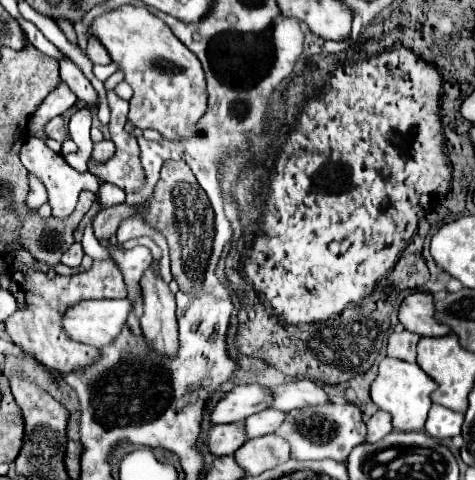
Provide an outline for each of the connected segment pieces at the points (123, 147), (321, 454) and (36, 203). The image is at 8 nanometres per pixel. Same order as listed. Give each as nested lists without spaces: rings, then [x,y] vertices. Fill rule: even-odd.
[[[108,91],[108,103],[110,103],[110,139],[116,145],[114,157],[106,163],[87,162],[88,170],[96,177],[118,185],[126,193],[134,193],[140,187],[144,187],[146,175],[138,159],[138,143],[136,137],[124,131],[126,115],[128,115],[128,101],[120,99],[114,91]]]
[[[328,401],[324,405],[312,405],[304,409],[292,409],[284,423],[278,427],[274,435],[280,435],[290,443],[290,451],[294,459],[334,459],[334,461],[346,461],[352,447],[364,443],[366,437],[366,425],[362,421],[362,411],[346,401]],[[322,433],[334,433],[336,435],[322,435]]]
[[[30,175],[30,193],[26,199],[26,207],[32,211],[38,211],[44,203],[46,203],[46,189],[36,177]]]

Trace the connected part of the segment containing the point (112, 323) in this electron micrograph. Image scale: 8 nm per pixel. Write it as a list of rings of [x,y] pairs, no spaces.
[[[128,299],[82,301],[64,313],[62,327],[70,339],[100,349],[114,341],[130,309]]]

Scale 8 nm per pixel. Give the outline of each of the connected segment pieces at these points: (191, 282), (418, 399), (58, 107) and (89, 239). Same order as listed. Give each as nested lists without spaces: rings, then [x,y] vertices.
[[[166,161],[162,165],[160,181],[154,189],[154,197],[144,203],[146,219],[160,229],[170,247],[172,275],[182,291],[190,291],[202,285],[206,261],[212,251],[212,235],[214,235],[214,213],[212,205],[204,191],[200,191],[190,167],[184,161]]]
[[[382,359],[378,375],[370,387],[370,397],[378,409],[392,415],[392,425],[396,431],[420,431],[424,429],[426,415],[430,411],[430,393],[436,389],[436,383],[416,365],[400,359]]]
[[[60,83],[46,99],[44,103],[38,107],[38,111],[34,113],[34,119],[32,123],[28,125],[30,131],[34,131],[36,135],[40,137],[46,137],[44,135],[44,125],[56,117],[56,115],[62,115],[66,109],[70,109],[72,105],[76,103],[76,95],[66,87],[66,83]]]
[[[88,223],[88,225],[86,225],[84,237],[82,237],[82,247],[84,247],[84,253],[86,253],[86,255],[90,255],[92,259],[98,259],[98,257],[108,259],[108,257],[110,257],[108,249],[104,249],[104,247],[98,243],[98,239],[94,237],[94,233],[92,233],[92,223]]]

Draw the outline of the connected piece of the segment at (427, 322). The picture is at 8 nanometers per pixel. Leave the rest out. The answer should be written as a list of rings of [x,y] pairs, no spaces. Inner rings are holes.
[[[430,293],[408,295],[398,309],[398,321],[404,329],[422,337],[442,337],[450,333],[450,327],[434,319],[434,299]]]

